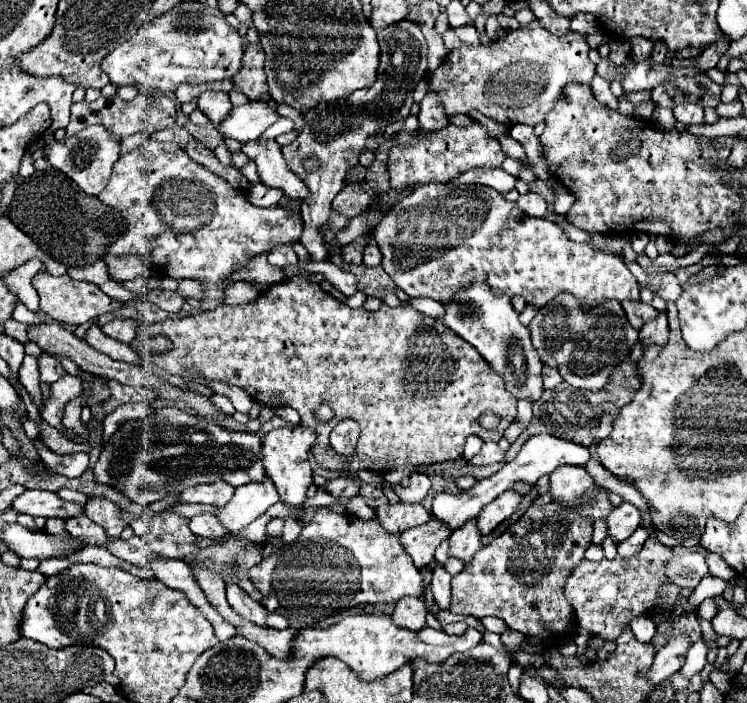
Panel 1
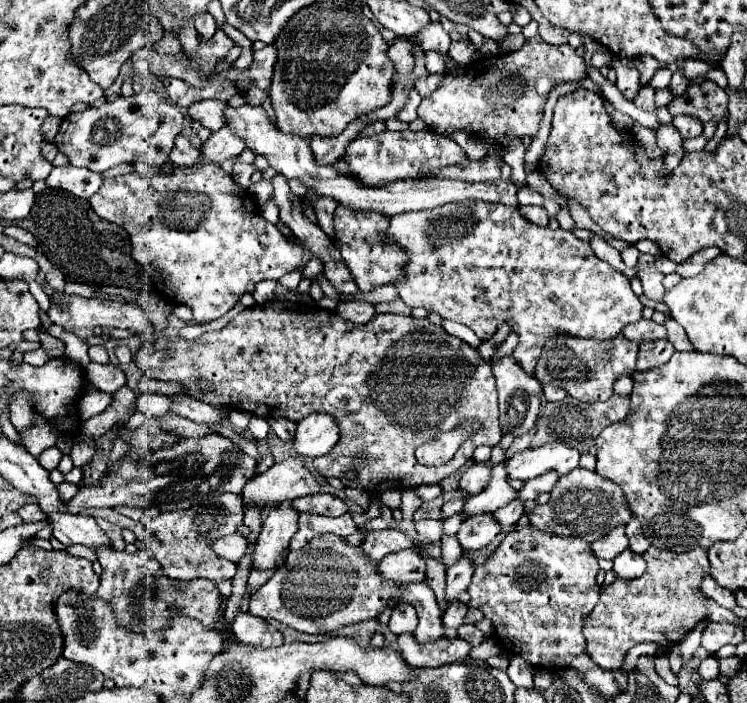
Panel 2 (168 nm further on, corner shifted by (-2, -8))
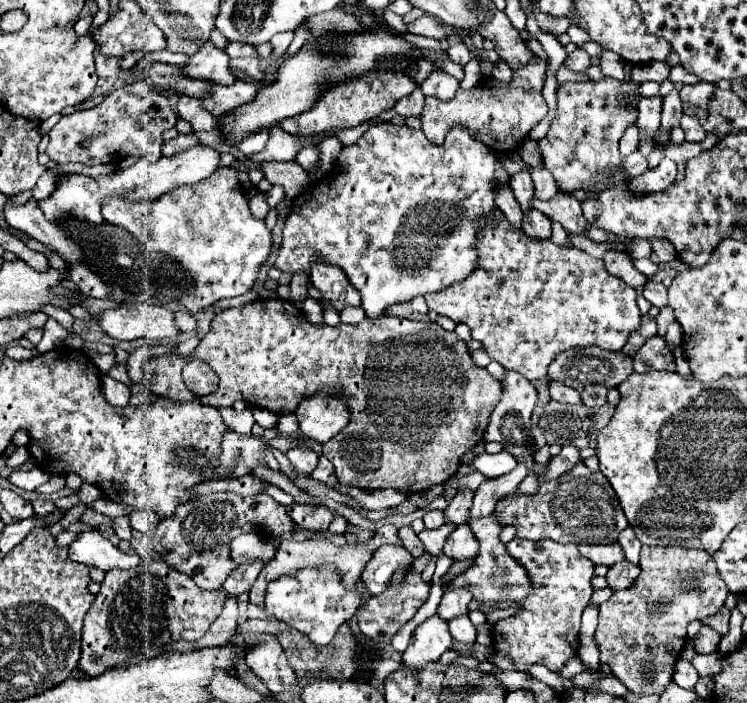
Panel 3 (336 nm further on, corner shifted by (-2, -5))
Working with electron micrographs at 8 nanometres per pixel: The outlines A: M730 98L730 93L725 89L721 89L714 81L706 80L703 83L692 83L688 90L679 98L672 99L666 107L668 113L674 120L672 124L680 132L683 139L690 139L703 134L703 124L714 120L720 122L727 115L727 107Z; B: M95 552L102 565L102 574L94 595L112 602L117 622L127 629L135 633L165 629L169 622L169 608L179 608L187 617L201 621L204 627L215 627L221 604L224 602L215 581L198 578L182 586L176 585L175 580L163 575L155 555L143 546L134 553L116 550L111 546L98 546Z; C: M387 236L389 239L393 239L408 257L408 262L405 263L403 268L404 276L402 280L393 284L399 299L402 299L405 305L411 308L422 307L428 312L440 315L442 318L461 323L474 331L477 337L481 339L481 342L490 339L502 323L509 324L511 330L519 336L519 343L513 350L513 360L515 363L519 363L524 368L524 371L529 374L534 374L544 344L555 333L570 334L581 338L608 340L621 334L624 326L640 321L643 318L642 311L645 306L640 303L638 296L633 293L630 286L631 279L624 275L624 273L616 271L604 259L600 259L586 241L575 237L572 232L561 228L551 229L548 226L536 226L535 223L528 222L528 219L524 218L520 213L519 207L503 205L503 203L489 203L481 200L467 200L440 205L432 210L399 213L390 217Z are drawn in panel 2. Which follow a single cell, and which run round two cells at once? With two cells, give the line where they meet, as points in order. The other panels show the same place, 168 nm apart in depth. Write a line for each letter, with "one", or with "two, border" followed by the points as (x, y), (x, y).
A: two, border (674, 117), (679, 114), (687, 114), (698, 118), (703, 123)
B: one
C: one

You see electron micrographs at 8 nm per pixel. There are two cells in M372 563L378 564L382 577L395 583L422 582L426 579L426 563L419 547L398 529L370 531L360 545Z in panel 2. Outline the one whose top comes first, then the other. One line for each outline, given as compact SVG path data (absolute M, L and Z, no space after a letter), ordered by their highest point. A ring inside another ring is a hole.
M382 529L370 531L360 545L361 551L369 555L372 563L378 564L385 555L406 548L415 547L414 541L398 529Z
M415 546L385 555L378 563L378 572L395 583L425 581L426 563L420 550Z

